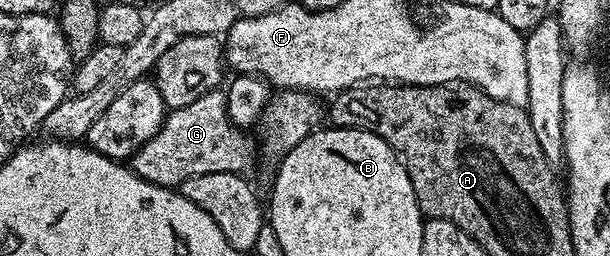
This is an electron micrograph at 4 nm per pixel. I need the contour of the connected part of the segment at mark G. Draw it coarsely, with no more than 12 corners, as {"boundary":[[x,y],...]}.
{"boundary":[[226,90],[170,109],[131,158],[147,183],[248,174],[259,149]]}

